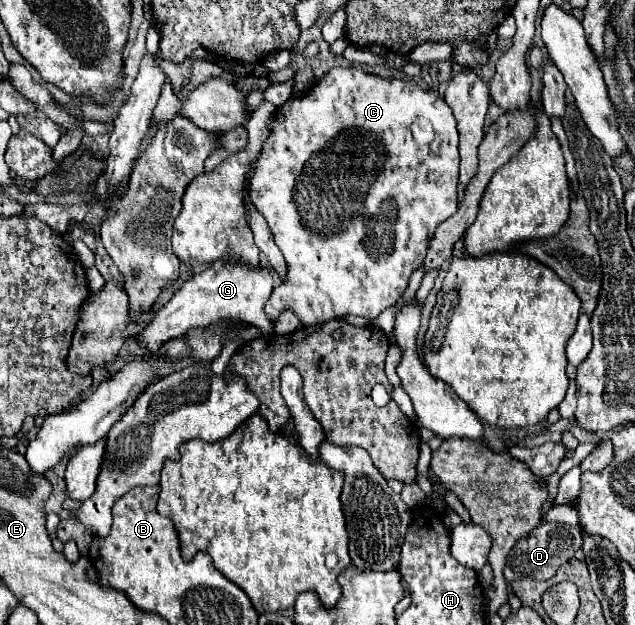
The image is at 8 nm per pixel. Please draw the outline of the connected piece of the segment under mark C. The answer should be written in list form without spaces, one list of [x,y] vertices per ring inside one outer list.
[[[332,68],[326,72],[320,82],[316,82],[308,94],[290,98],[284,106],[280,106],[274,114],[272,132],[266,138],[262,146],[262,154],[256,162],[256,172],[250,180],[248,192],[258,208],[258,212],[264,214],[268,220],[268,226],[274,234],[276,246],[284,254],[286,260],[286,278],[282,284],[278,284],[272,290],[272,296],[264,304],[264,312],[270,322],[276,322],[278,316],[286,310],[292,310],[302,326],[318,326],[334,318],[344,318],[348,314],[362,316],[368,320],[374,320],[384,308],[392,306],[406,290],[408,280],[412,272],[422,264],[428,242],[434,234],[434,230],[448,220],[456,208],[456,192],[458,192],[458,166],[460,166],[460,154],[458,154],[458,128],[456,120],[450,112],[450,106],[444,102],[444,98],[436,90],[424,90],[412,80],[400,80],[400,78],[380,78],[366,74],[362,70],[350,70],[350,68]]]

